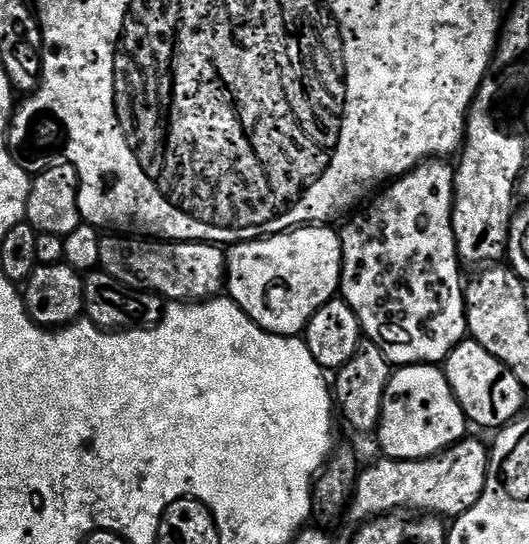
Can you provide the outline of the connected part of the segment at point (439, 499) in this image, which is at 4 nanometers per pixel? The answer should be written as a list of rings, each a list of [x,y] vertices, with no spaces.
[[[466,439],[450,449],[445,449],[435,457],[425,457],[421,461],[390,461],[380,459],[370,469],[362,468],[357,479],[357,490],[353,492],[353,503],[347,510],[348,520],[364,523],[375,517],[383,517],[398,511],[420,511],[425,515],[436,515],[442,519],[456,519],[465,513],[483,495],[483,487],[489,474],[491,449],[481,441]]]

